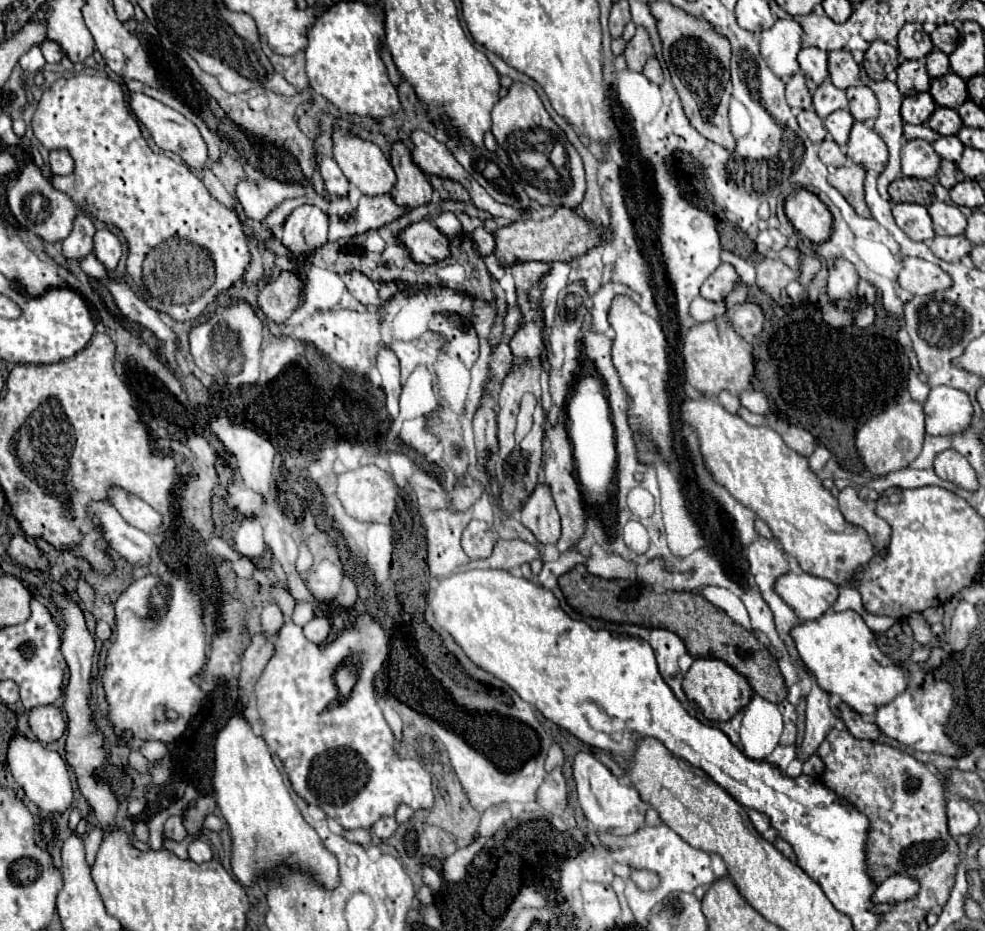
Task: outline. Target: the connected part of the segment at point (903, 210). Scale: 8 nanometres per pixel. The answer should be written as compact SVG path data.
M895 203L893 205L893 217L895 217L895 223L913 241L927 241L927 239L935 237L933 227L931 227L931 217L927 213L927 207L923 207L923 205Z

